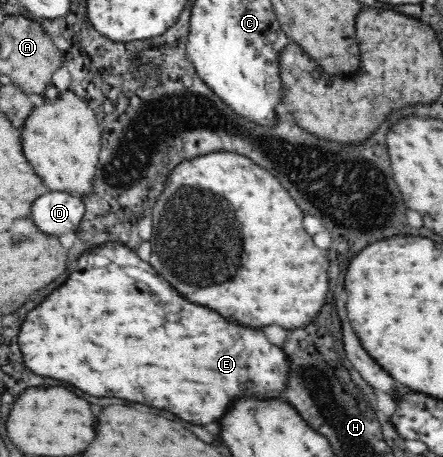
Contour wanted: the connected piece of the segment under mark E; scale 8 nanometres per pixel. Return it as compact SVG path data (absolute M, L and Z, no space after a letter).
M111 246L95 249L91 251L91 254L87 254L79 260L79 266L81 266L83 274L73 272L69 276L69 280L61 288L57 288L51 296L47 296L47 300L41 302L41 306L37 310L33 310L33 314L29 314L23 322L19 344L21 344L21 352L25 354L25 364L35 374L69 382L93 398L121 398L121 400L129 400L129 402L147 404L147 406L153 406L159 410L167 410L195 426L205 426L211 422L219 424L221 418L225 416L225 410L229 410L229 406L239 398L273 400L273 398L279 398L281 392L287 388L289 374L291 374L291 362L281 348L271 344L265 338L265 334L259 330L247 330L243 326L231 324L213 310L183 300L183 297L148 262L143 261L133 250L129 250L129 247Z

